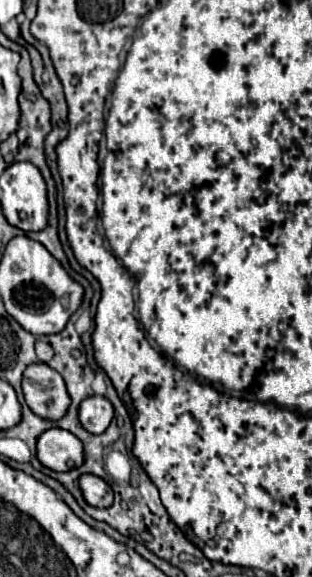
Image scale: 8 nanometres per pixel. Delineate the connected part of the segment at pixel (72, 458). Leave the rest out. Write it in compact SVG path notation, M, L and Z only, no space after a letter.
M48 429L38 437L38 461L52 471L70 471L82 465L84 445L70 431Z

